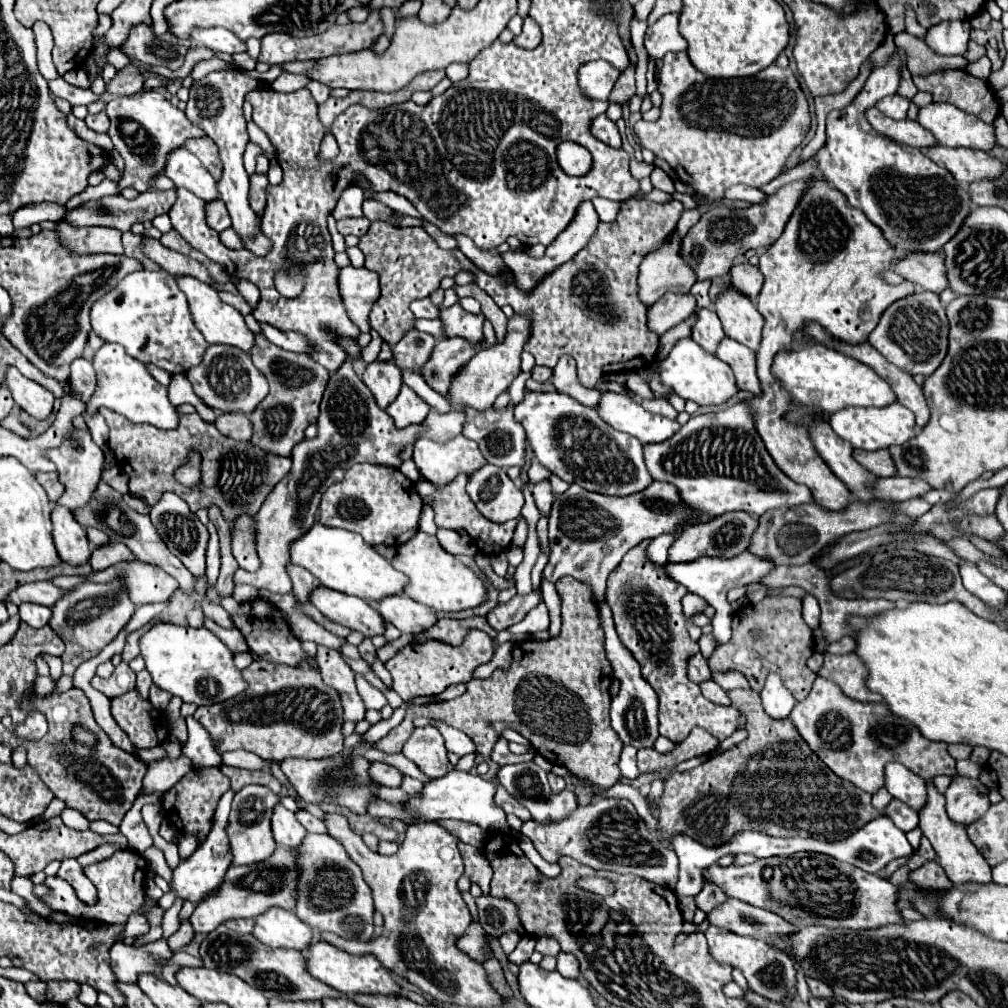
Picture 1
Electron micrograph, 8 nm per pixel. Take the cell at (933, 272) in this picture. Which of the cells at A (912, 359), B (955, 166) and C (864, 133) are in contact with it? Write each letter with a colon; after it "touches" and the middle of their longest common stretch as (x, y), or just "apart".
A: touches (928, 290)
B: apart
C: touches (914, 250)

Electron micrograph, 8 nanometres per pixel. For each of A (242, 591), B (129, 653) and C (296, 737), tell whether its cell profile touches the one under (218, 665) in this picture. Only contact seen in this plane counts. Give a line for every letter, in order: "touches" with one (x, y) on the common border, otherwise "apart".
A: apart
B: touches (140, 638)
C: touches (231, 697)

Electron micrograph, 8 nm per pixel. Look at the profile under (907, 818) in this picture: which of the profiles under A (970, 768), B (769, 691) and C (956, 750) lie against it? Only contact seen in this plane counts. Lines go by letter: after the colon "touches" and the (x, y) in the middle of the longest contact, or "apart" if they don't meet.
A: apart
B: apart
C: apart

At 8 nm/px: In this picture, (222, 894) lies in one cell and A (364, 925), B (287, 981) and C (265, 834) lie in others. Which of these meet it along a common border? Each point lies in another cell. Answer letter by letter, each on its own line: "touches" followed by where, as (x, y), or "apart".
A: touches (297, 876)
B: touches (215, 928)
C: touches (255, 863)

